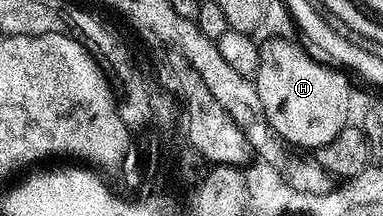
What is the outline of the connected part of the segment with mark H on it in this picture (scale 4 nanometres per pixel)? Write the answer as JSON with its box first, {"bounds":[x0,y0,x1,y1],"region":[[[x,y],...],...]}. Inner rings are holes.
{"bounds":[255,40,350,150],"region":[[[273,40],[269,45],[261,48],[261,61],[255,83],[259,90],[259,102],[263,102],[263,110],[267,114],[269,124],[278,136],[294,149],[316,150],[331,142],[350,123],[348,78],[350,79],[344,71],[321,64],[309,56],[300,43],[292,44],[289,40]]]}

